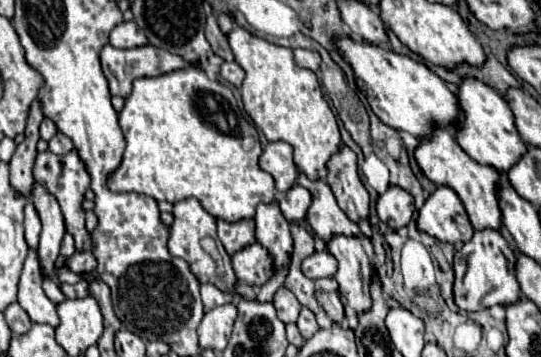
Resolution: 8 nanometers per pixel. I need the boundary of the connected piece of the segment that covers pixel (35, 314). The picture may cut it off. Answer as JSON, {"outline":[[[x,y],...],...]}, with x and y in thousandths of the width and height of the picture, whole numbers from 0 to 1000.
{"outline":[[[54,695],[43,768],[35,784],[35,852],[54,880],[61,902],[83,902],[98,919],[109,908],[102,852],[83,829],[76,807],[76,756],[72,756],[72,717],[65,695]]]}

